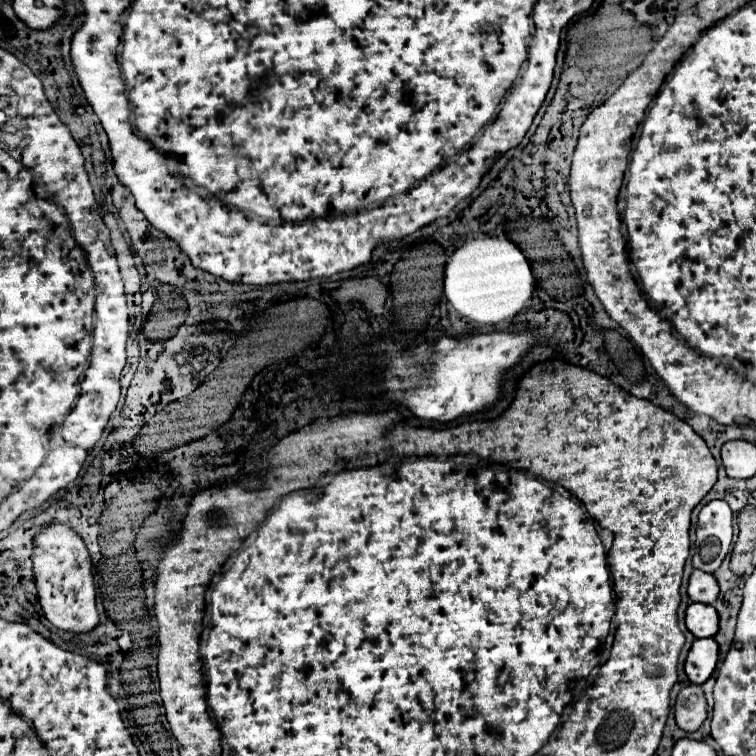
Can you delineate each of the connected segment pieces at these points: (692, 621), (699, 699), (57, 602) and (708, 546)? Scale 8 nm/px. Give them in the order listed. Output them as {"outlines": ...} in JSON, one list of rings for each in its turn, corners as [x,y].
{"outlines":[[[[690,604],[686,610],[686,628],[696,638],[710,638],[718,632],[718,614],[714,606],[708,604]]],[[[690,684],[680,690],[674,704],[674,716],[676,716],[678,728],[682,728],[688,734],[696,732],[702,726],[702,722],[708,716],[708,708],[706,708],[706,698],[700,686]]],[[[50,526],[34,538],[34,546],[32,562],[44,616],[50,620],[50,624],[64,632],[84,634],[94,630],[100,620],[96,608],[97,594],[90,554],[82,538],[68,526]]],[[[724,500],[708,502],[698,516],[696,546],[692,564],[698,570],[714,572],[720,568],[732,542],[732,510]]]]}

